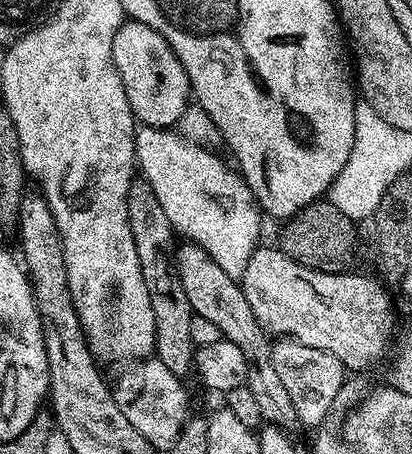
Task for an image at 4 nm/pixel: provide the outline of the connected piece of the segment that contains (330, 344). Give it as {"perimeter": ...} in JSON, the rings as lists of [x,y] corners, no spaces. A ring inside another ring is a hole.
{"perimeter":[[[257,246],[252,251],[238,283],[246,294],[246,302],[250,302],[254,318],[269,337],[291,338],[306,346],[314,346],[314,350],[334,354],[334,358],[338,358],[348,370],[370,367],[383,354],[388,344],[388,331],[392,328],[392,300],[386,293],[376,292],[377,281],[371,275],[355,276],[352,270],[320,272],[317,268],[294,262],[279,246],[264,247]]]}

